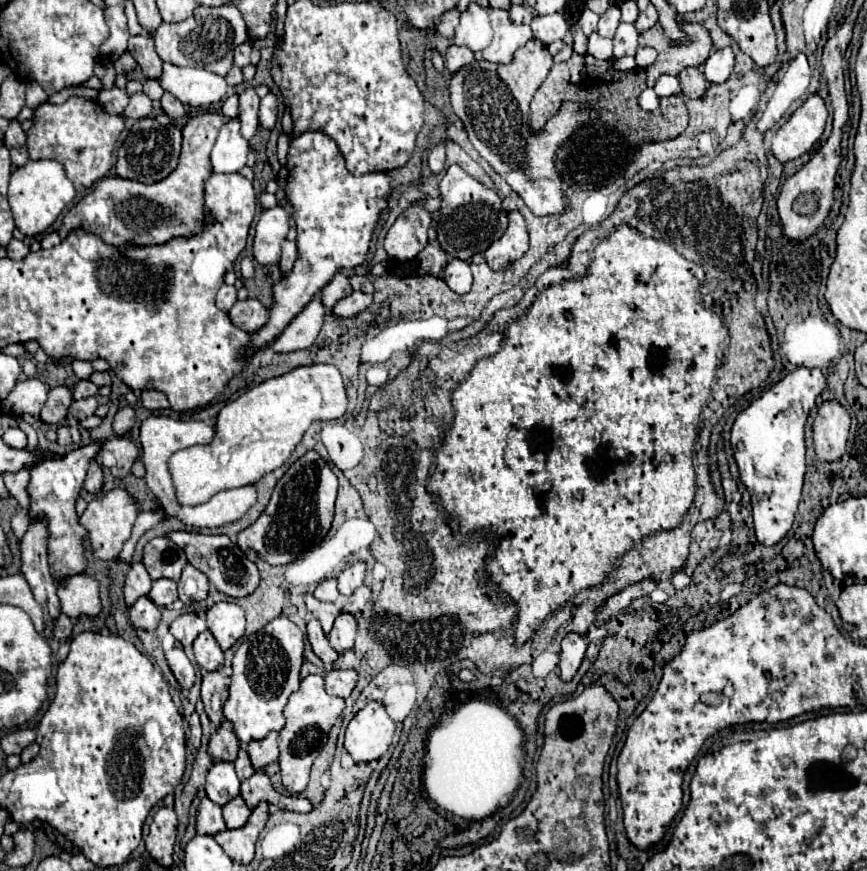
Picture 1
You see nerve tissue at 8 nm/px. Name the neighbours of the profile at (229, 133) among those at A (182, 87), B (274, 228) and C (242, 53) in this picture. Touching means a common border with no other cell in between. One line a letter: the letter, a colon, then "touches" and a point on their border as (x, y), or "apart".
A: apart
B: apart
C: apart

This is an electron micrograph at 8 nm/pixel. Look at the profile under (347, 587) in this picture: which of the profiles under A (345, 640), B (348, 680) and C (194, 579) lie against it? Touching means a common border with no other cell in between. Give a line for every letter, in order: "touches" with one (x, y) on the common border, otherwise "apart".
A: apart
B: apart
C: apart

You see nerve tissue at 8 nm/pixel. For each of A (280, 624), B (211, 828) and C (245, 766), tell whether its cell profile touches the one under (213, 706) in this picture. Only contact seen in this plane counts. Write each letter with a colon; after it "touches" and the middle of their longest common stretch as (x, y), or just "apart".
A: touches (227, 696)
B: apart
C: apart

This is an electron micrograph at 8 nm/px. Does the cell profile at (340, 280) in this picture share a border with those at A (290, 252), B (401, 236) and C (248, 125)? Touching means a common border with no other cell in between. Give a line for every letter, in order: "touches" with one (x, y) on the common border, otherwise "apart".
A: apart
B: apart
C: apart

